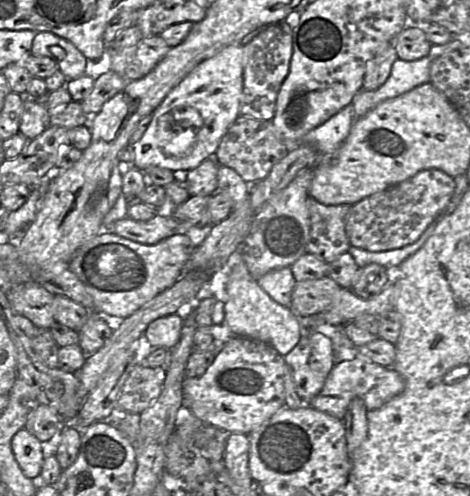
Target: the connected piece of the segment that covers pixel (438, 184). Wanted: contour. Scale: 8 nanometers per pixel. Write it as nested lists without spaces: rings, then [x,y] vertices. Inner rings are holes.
[[[431,168],[360,200],[351,206],[346,218],[349,243],[369,251],[393,250],[412,244],[446,210],[454,188],[453,177]]]

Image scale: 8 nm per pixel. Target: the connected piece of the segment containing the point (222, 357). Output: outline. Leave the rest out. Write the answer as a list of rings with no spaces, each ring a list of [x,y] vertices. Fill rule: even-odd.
[[[232,336],[219,347],[215,361],[202,376],[184,378],[183,409],[227,434],[249,435],[285,406],[287,371],[284,357],[269,344]]]

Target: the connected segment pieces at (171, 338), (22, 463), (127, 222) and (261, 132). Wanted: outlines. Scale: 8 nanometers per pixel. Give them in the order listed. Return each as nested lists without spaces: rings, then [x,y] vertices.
[[[170,314],[152,321],[146,328],[142,345],[145,342],[153,348],[173,349],[179,342],[183,319]]]
[[[25,429],[18,431],[11,442],[15,460],[23,474],[29,479],[39,479],[44,458],[47,455],[46,446]]]
[[[170,208],[168,211],[159,210],[158,214],[148,221],[133,220],[127,216],[114,222],[109,231],[141,244],[156,244],[176,233],[185,232],[182,229],[181,224],[174,218],[171,211],[172,208]]]
[[[240,115],[227,129],[213,158],[219,165],[236,171],[246,183],[255,184],[267,177],[272,167],[291,149],[291,145],[282,140],[272,121]]]

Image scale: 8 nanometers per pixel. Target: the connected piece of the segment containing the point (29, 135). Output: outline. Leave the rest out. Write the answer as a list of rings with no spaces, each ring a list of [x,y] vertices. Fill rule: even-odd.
[[[47,93],[36,99],[25,98],[19,132],[29,141],[39,136],[50,126],[50,113],[47,106]]]

